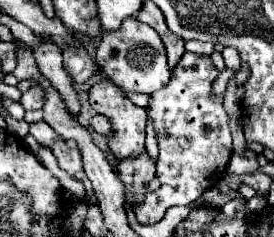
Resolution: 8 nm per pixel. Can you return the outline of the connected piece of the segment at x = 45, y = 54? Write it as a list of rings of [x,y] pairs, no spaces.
[[[45,41],[43,47],[33,49],[33,55],[35,55],[35,61],[37,61],[41,73],[53,83],[53,87],[61,93],[61,97],[65,97],[65,105],[77,115],[79,113],[79,99],[73,89],[71,77],[63,69],[59,47],[51,41]]]

